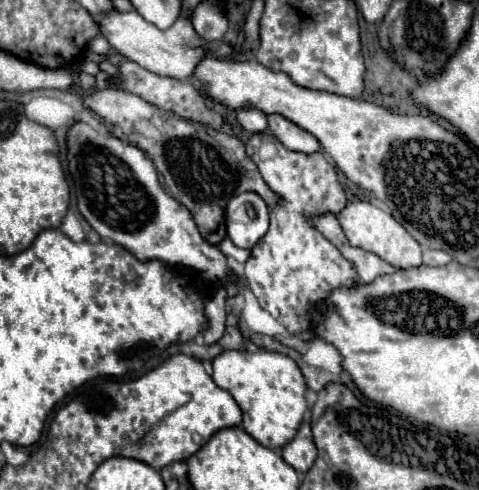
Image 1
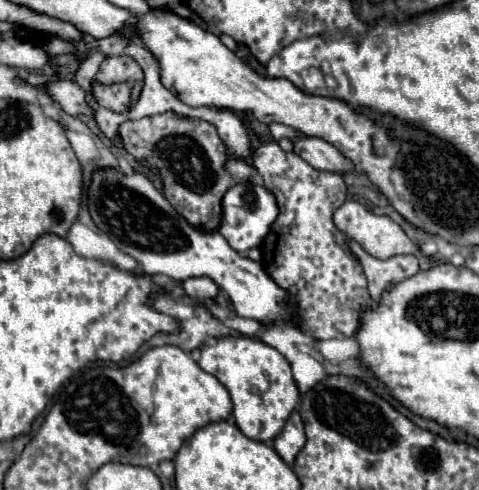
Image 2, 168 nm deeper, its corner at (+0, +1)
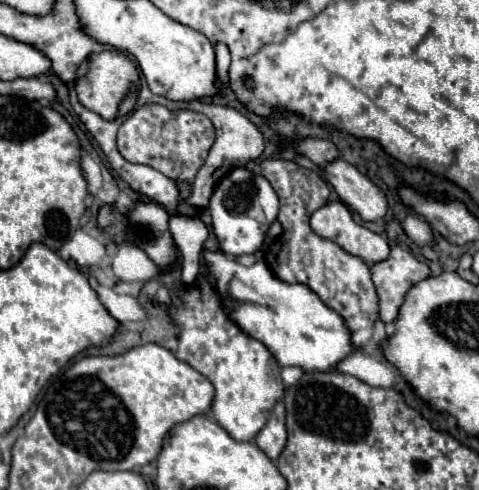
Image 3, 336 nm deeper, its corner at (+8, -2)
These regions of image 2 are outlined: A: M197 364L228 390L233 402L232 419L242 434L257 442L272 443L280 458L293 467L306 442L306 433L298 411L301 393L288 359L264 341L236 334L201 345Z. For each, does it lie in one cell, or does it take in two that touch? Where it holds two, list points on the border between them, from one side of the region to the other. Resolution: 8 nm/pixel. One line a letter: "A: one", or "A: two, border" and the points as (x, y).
A: two, border (297, 410), (289, 416), (272, 442)

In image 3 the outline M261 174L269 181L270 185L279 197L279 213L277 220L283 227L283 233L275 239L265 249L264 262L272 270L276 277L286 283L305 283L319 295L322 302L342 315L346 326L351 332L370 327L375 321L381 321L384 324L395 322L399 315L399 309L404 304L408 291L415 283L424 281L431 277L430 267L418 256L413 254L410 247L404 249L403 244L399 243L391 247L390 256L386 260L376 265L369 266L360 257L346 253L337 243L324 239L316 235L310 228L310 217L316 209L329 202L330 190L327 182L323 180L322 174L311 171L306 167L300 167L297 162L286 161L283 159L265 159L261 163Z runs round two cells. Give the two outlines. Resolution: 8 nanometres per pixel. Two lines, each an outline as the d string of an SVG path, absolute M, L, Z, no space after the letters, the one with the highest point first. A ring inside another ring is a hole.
M265 159L261 163L261 174L269 181L270 185L279 197L279 213L277 220L283 227L283 233L265 249L264 262L272 270L276 277L286 283L305 283L319 295L322 302L342 315L346 326L351 332L370 327L375 321L379 321L379 297L372 282L371 266L360 257L346 253L337 243L316 235L310 228L310 217L316 209L329 202L330 190L322 174L311 171L306 167L300 167L297 162L283 159Z
M399 243L391 247L390 256L386 260L371 266L372 282L379 297L379 321L384 324L396 321L408 291L415 283L431 277L430 273L432 273L430 267L411 252L410 247L404 249L402 246L403 244Z

